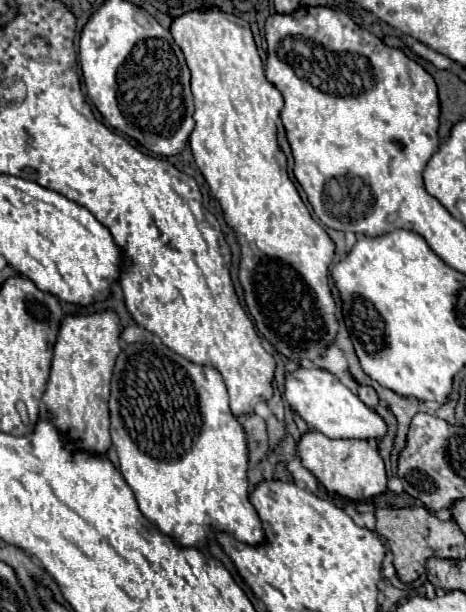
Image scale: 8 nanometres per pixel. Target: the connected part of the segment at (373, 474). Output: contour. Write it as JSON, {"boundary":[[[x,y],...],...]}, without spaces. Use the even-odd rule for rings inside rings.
{"boundary":[[[306,431],[298,441],[302,465],[332,493],[352,501],[366,501],[386,491],[386,469],[376,447],[364,439],[328,439],[320,431]]]}

